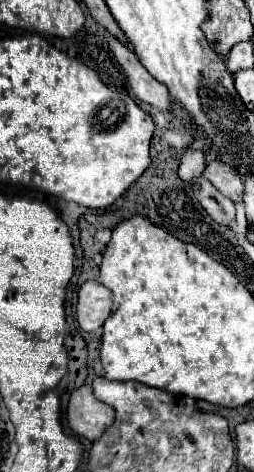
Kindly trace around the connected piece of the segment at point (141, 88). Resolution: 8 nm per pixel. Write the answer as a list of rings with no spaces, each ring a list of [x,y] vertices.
[[[108,34],[108,46],[110,46],[114,58],[120,62],[120,66],[128,74],[128,82],[132,86],[132,92],[140,100],[144,100],[144,102],[148,102],[148,104],[152,104],[156,108],[168,110],[172,106],[172,100],[168,96],[166,86],[160,84],[160,82],[156,82],[148,74],[148,70],[140,64],[140,60],[136,58],[136,54],[124,42],[120,42],[118,38],[114,38],[112,34]]]

